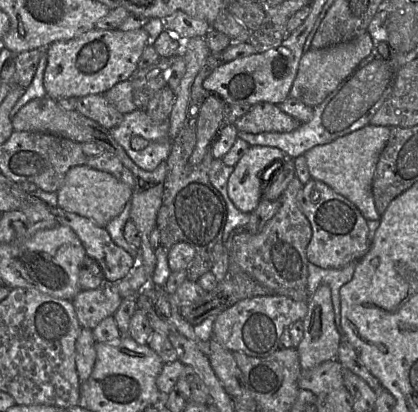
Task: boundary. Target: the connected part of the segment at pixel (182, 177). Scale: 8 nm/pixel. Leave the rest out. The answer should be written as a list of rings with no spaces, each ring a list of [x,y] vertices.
[[[210,53],[207,57],[201,70],[196,75],[190,92],[190,104],[188,115],[182,130],[179,135],[173,140],[170,155],[166,161],[167,163],[167,176],[164,182],[164,192],[161,207],[157,214],[156,227],[160,233],[160,245],[170,249],[173,245],[185,242],[190,244],[195,249],[195,257],[186,270],[187,280],[197,282],[199,278],[205,273],[211,271],[213,265],[217,262],[219,257],[226,251],[223,241],[223,231],[227,221],[227,206],[221,193],[211,184],[209,179],[209,171],[214,160],[212,151],[208,151],[203,161],[196,165],[189,164],[189,158],[193,153],[196,146],[197,134],[197,115],[202,103],[211,95],[218,95],[211,93],[204,89],[204,80],[213,73],[224,62],[221,59],[221,54]]]

